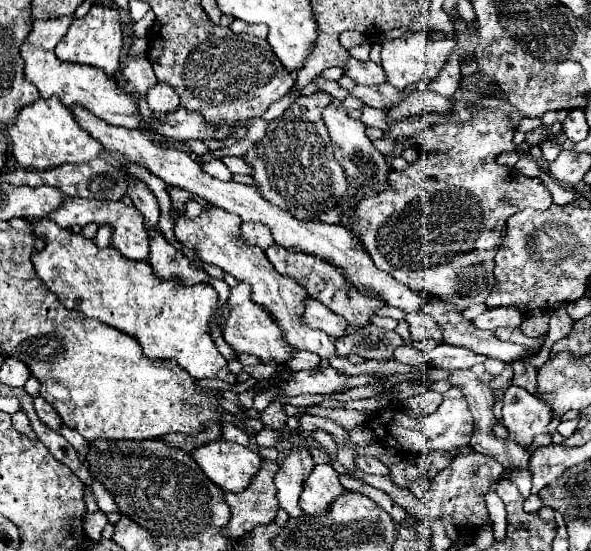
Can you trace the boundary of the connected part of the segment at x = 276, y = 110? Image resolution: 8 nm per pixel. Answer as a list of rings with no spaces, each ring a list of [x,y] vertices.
[[[288,94],[288,96],[284,96],[282,100],[278,100],[276,104],[272,104],[264,114],[262,114],[262,120],[264,122],[270,122],[272,118],[278,118],[278,116],[282,116],[284,114],[284,110],[292,104],[296,100],[296,96],[292,96],[292,94]]]

